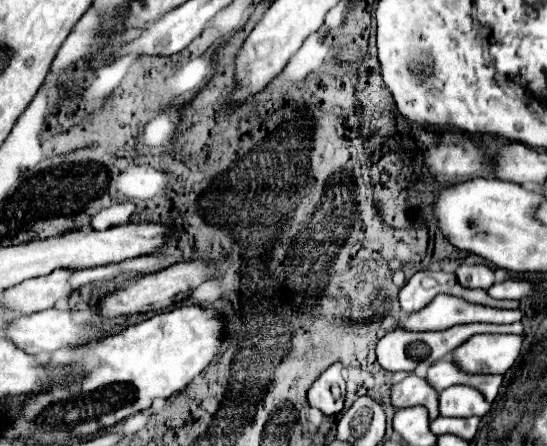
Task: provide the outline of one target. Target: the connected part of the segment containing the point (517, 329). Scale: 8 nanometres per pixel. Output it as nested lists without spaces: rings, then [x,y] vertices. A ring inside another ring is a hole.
[[[520,322],[504,324],[504,326],[498,326],[498,324],[460,324],[460,326],[452,326],[448,330],[442,330],[442,332],[408,332],[404,328],[394,328],[392,332],[388,332],[386,336],[382,336],[378,340],[376,358],[384,370],[414,372],[420,364],[430,366],[436,360],[442,360],[448,352],[456,350],[460,344],[464,344],[474,334],[522,334],[522,324]]]

